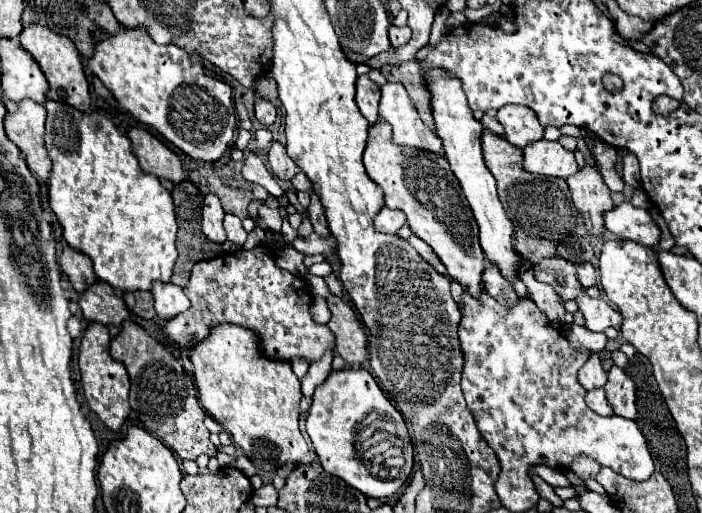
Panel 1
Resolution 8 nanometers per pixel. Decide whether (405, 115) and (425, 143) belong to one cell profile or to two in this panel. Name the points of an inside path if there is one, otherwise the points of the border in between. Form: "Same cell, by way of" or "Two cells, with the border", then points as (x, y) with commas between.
Same cell, by way of (412, 133)

